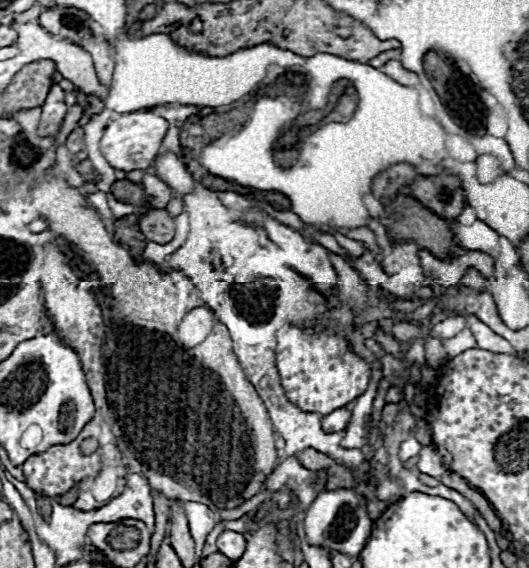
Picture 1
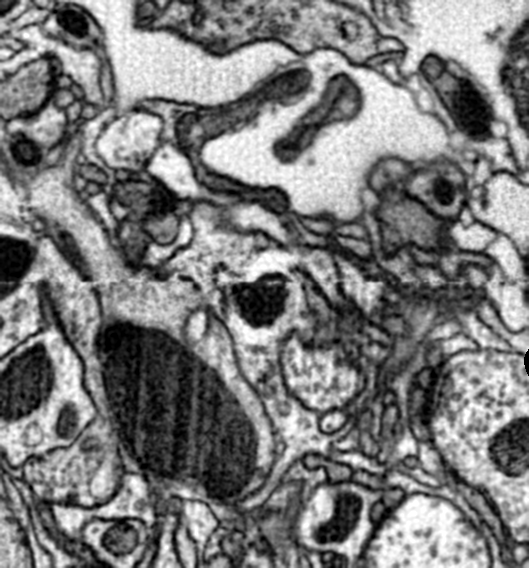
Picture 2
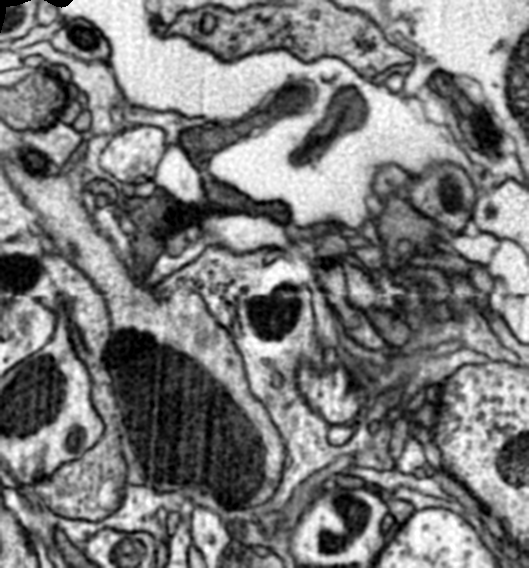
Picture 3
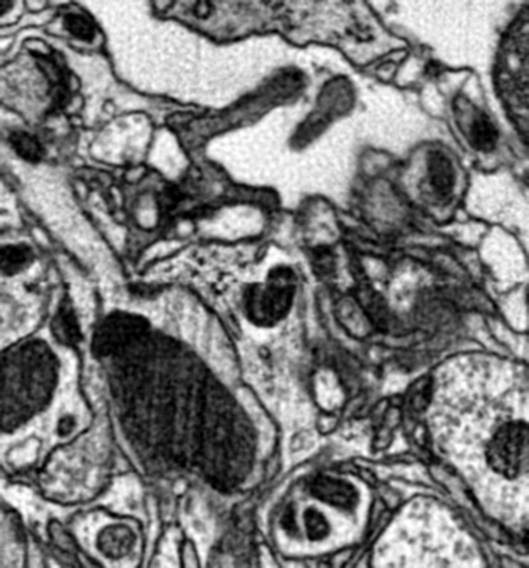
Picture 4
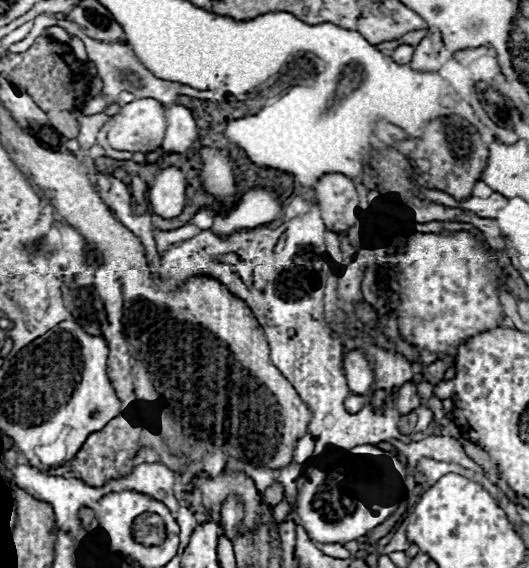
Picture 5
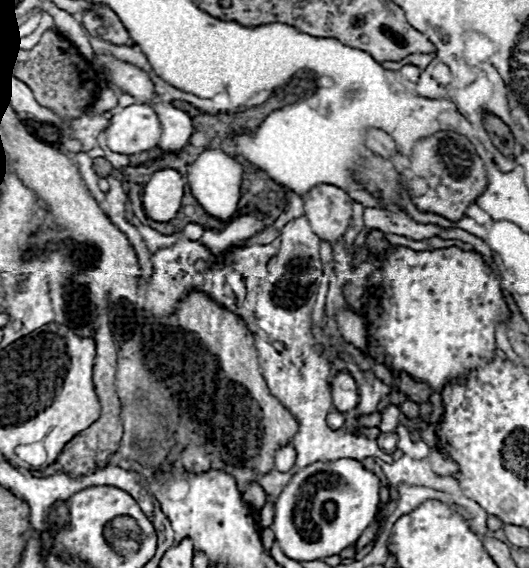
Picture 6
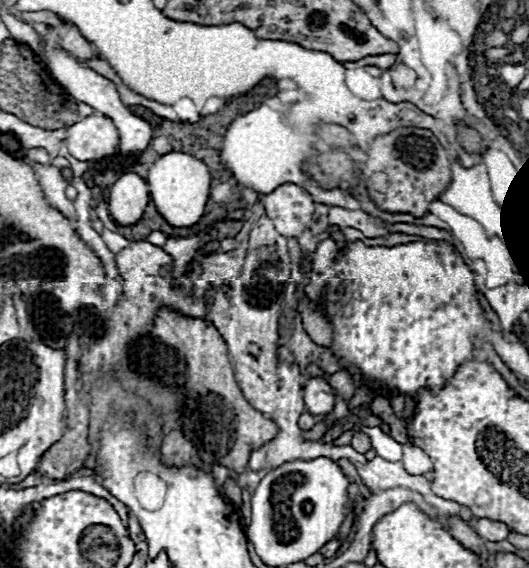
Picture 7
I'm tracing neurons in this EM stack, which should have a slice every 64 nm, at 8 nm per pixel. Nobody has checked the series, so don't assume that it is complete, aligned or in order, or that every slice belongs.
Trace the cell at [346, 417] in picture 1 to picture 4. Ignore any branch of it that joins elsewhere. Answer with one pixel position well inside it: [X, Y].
[328, 423]

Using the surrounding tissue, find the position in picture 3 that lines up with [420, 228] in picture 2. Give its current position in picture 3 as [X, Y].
[428, 240]

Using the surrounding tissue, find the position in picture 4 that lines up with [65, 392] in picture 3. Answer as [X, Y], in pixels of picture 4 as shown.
[56, 378]

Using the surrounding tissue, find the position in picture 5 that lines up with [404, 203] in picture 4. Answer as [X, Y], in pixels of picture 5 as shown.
[425, 180]

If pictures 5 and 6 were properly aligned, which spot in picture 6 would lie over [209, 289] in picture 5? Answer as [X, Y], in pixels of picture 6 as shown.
[200, 297]

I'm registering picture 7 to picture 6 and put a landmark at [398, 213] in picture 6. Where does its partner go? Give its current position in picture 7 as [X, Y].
[364, 212]

